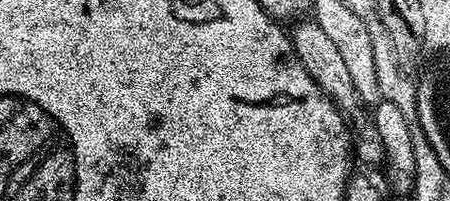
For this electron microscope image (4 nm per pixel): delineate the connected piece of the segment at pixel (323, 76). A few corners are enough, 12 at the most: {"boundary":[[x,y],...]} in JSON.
{"boundary":[[315,20],[293,23],[294,54],[352,123],[352,150],[383,161],[336,44]]}

